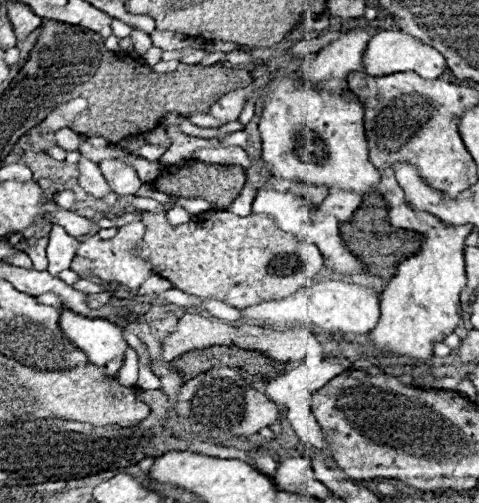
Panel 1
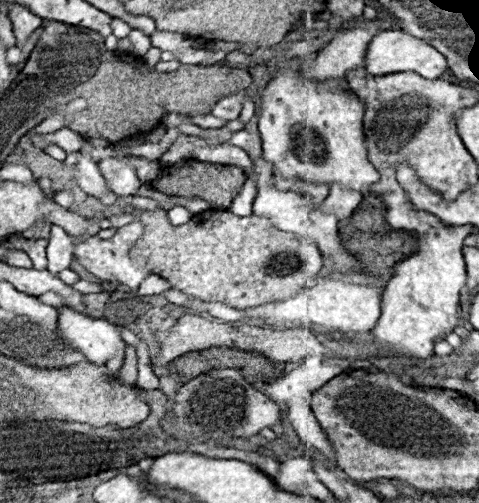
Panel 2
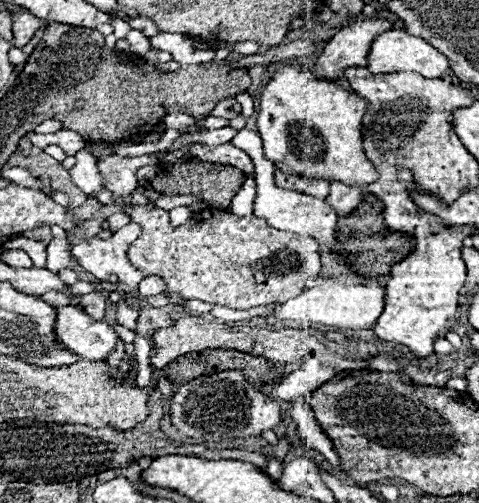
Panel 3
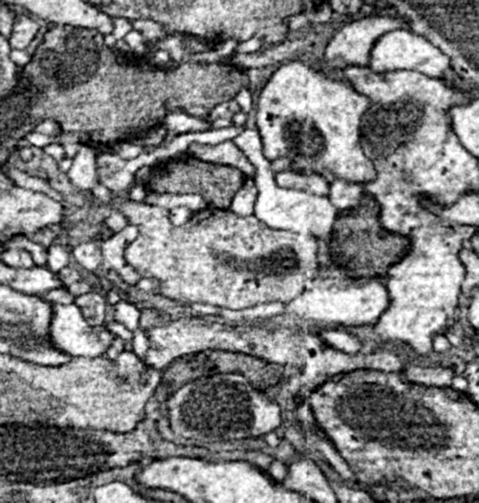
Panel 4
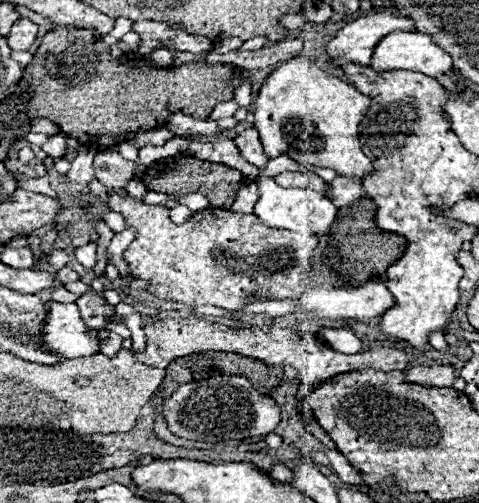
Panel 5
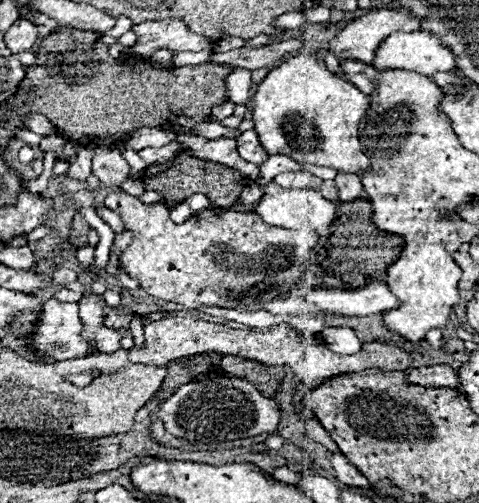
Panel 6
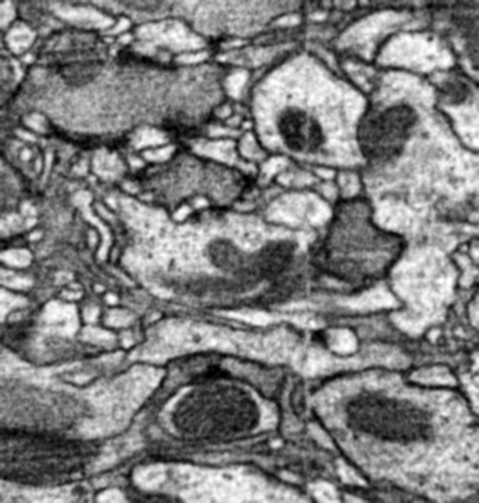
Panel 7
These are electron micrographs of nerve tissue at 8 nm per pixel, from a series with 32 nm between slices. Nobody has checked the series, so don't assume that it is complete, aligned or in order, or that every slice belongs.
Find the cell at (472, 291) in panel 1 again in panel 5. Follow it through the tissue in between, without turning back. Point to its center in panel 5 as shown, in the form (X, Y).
(473, 273)

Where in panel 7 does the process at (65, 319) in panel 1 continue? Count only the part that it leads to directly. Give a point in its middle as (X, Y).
(58, 319)

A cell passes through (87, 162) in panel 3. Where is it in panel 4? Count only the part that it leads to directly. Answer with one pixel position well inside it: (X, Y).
(84, 171)

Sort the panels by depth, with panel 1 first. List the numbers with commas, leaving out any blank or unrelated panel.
1, 2, 3, 4, 5, 6, 7

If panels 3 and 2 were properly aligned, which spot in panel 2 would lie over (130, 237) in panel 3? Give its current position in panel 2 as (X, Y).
(130, 237)

